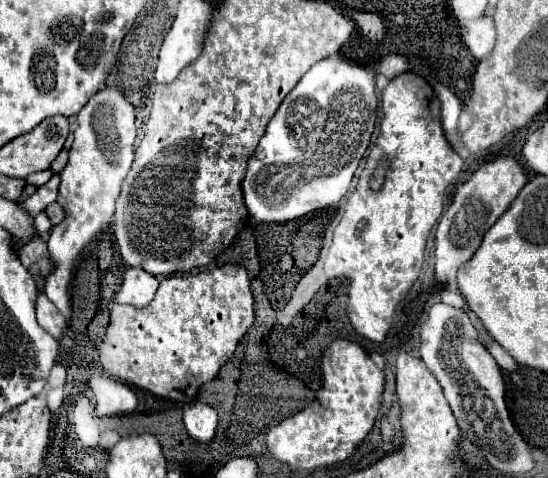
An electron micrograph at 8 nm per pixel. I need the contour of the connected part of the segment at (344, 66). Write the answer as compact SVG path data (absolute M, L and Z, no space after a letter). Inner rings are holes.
M330 56L300 78L248 160L242 194L252 220L284 224L342 200L374 132L374 76L372 68Z

